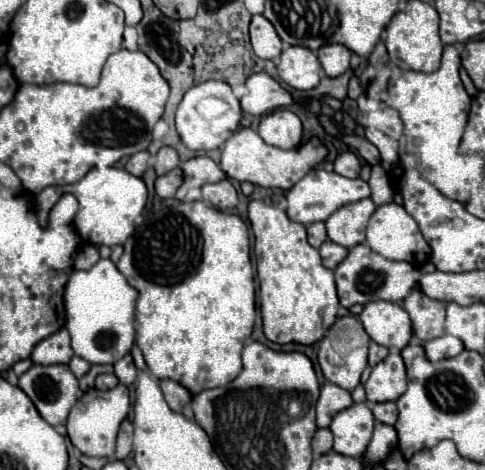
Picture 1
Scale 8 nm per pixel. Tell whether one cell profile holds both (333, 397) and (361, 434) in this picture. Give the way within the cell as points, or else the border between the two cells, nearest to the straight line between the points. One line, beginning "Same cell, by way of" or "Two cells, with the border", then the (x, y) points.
Two cells, with the border (328, 428), (333, 417), (339, 411), (347, 409), (347, 407), (354, 403)

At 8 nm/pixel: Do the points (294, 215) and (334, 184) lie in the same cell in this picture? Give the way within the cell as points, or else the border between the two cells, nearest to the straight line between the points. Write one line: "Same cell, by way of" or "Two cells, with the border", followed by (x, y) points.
Same cell, by way of (299, 201)

